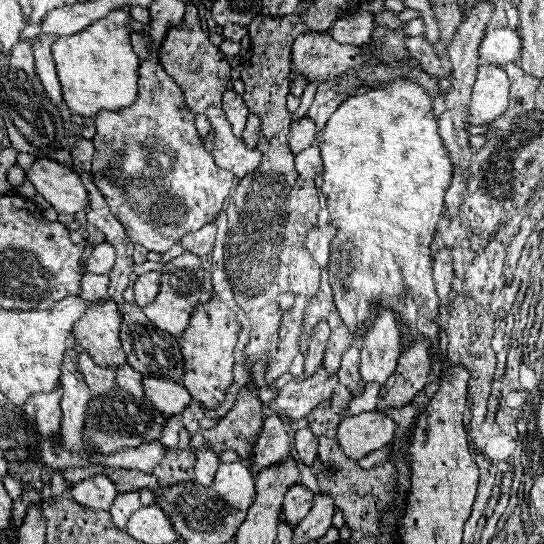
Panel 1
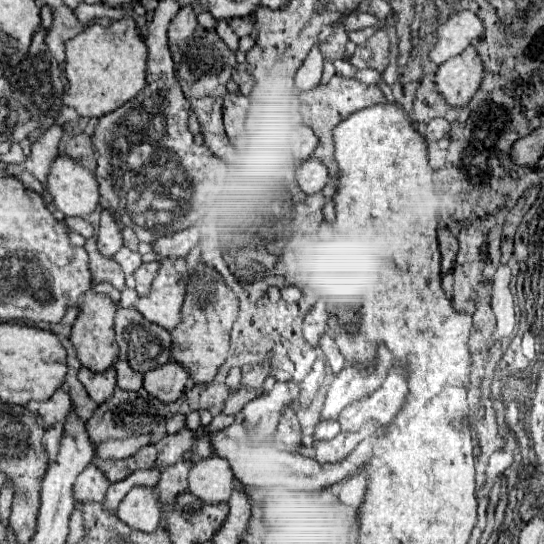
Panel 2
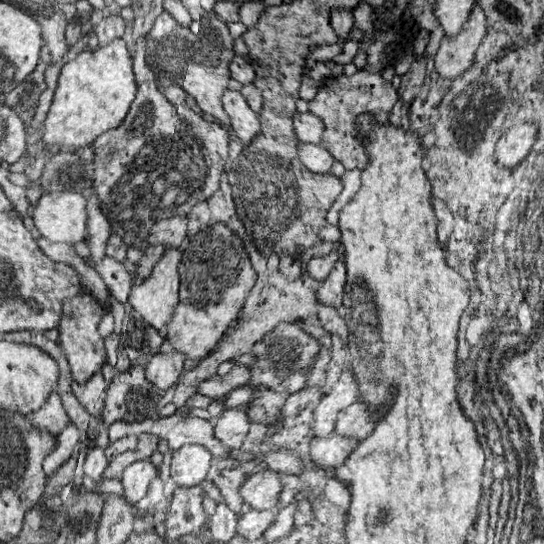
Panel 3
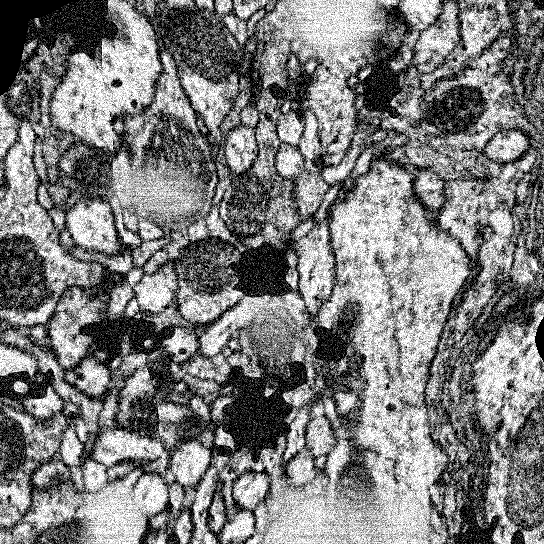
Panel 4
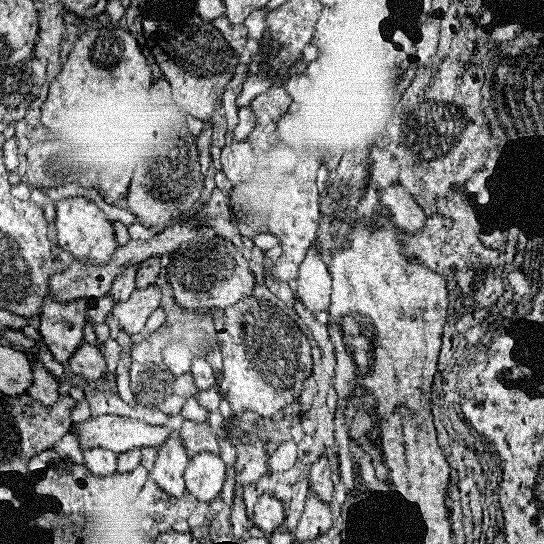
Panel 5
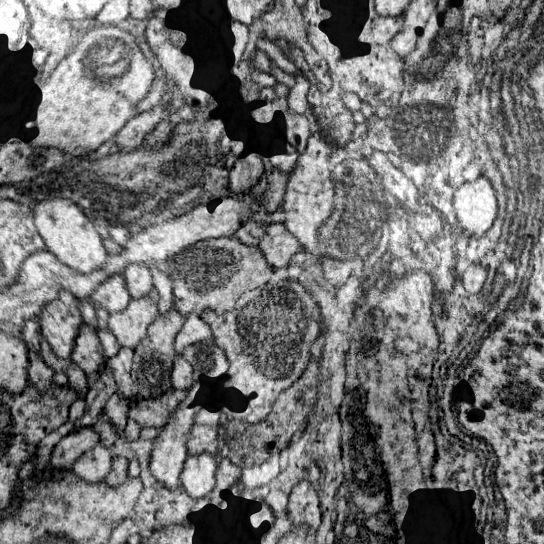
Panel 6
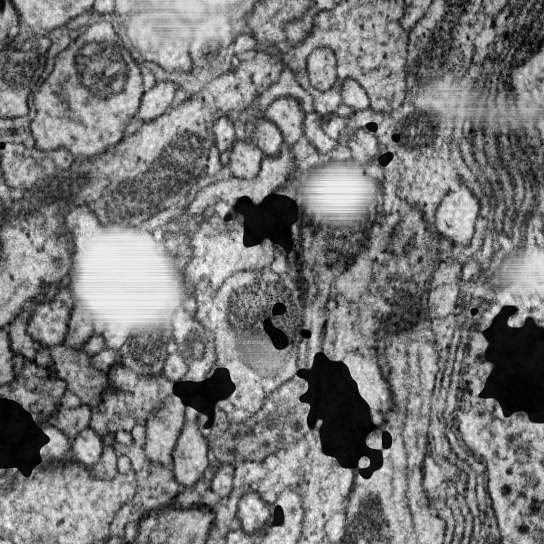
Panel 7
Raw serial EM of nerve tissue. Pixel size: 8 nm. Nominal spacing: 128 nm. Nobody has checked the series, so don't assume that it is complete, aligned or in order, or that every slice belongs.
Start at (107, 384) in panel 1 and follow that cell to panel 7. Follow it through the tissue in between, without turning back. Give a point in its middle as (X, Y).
(81, 328)

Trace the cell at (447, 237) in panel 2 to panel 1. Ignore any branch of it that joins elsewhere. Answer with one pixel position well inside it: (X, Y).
(443, 272)

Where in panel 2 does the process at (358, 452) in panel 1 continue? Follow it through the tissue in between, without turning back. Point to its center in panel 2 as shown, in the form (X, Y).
(327, 451)

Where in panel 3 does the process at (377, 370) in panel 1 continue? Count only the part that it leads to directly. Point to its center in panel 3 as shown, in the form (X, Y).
(344, 390)

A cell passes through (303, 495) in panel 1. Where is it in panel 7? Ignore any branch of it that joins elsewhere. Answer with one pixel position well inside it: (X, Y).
(254, 513)

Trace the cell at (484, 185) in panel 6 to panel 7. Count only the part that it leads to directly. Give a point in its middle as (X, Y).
(456, 218)

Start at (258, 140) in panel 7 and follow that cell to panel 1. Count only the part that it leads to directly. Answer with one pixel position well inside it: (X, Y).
(307, 162)

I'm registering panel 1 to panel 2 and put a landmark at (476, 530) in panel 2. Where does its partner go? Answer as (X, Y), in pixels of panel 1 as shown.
(471, 524)

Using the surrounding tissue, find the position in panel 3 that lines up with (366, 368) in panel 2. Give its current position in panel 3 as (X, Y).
(379, 354)

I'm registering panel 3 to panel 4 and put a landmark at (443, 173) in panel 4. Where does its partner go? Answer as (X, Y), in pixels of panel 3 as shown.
(441, 190)

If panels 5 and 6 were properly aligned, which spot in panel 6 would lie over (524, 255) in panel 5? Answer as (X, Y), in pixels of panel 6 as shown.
(520, 263)

